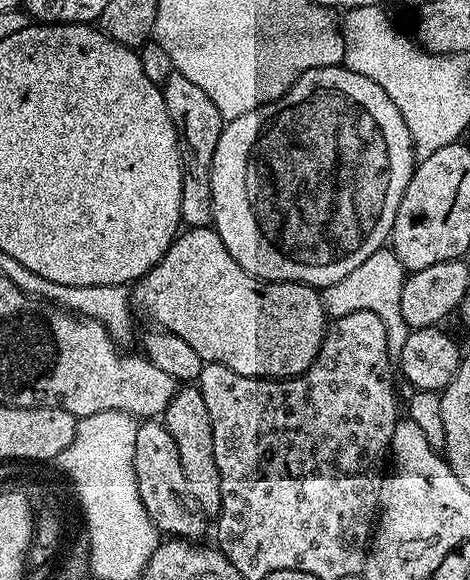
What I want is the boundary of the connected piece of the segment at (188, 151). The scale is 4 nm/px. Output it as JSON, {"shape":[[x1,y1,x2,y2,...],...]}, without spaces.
{"shape":[[173,74,162,85,164,101,170,118,174,122,176,137,180,143,180,165,182,166,182,206,180,223,188,228,206,228,212,223,212,163,218,138,222,134,225,120,218,114,218,106,190,78]]}

